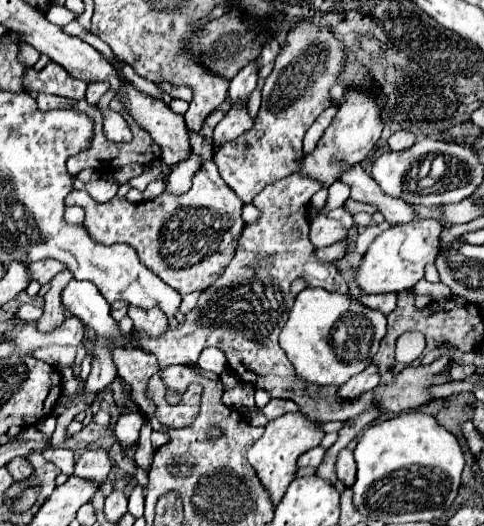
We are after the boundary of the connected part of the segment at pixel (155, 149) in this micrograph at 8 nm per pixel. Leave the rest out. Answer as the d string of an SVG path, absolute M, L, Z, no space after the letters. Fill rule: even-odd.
M40 93L36 97L36 103L38 103L38 109L42 111L50 111L50 109L60 109L60 107L76 107L80 111L84 111L86 115L90 115L90 119L94 121L94 137L90 141L90 147L84 149L84 153L80 155L74 155L70 157L70 161L66 163L68 165L68 173L74 177L80 169L86 169L86 167L92 167L96 171L114 171L122 165L128 165L128 163L140 163L140 165L146 165L150 163L150 159L158 159L160 157L160 145L150 137L150 133L146 133L142 127L138 127L138 123L132 119L132 116L125 110L122 105L121 98L116 95L112 101L110 101L109 108L123 115L126 123L130 125L132 133L134 133L134 139L130 143L112 143L104 137L102 133L102 113L98 111L98 107L90 107L86 101L70 101L70 99L62 99L62 97L56 97L56 95L46 95L46 93ZM146 159L146 161L144 161Z

